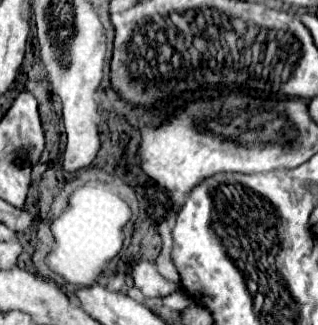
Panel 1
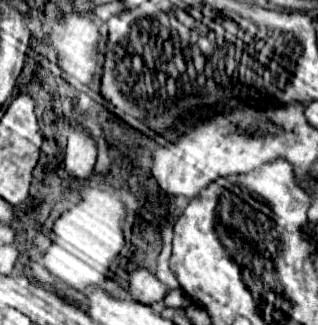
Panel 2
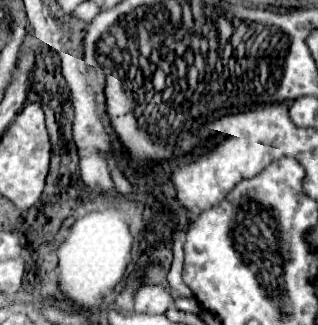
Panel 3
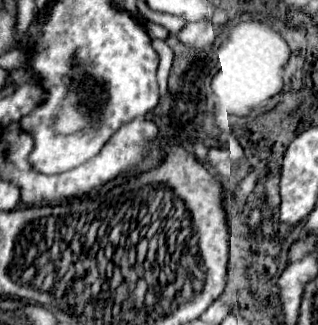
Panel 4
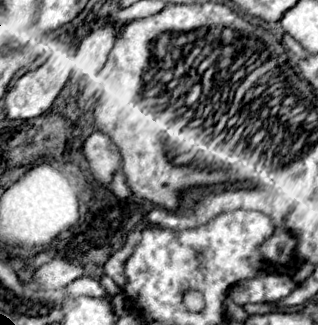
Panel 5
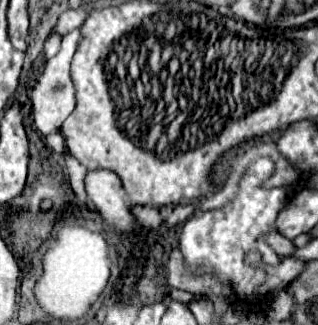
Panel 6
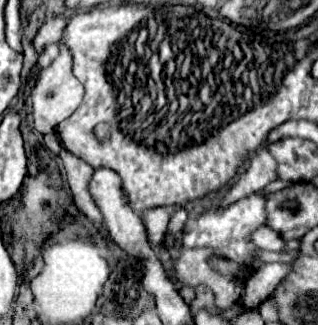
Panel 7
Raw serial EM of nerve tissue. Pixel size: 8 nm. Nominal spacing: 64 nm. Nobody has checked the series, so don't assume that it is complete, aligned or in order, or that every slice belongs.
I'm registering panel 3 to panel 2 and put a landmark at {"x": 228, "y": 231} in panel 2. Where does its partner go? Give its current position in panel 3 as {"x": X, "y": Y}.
{"x": 240, "y": 237}

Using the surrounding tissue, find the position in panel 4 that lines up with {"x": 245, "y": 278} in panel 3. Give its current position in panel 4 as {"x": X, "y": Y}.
{"x": 101, "y": 53}

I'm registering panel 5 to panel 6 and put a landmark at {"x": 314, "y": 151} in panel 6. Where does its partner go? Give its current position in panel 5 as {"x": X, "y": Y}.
{"x": 304, "y": 238}

